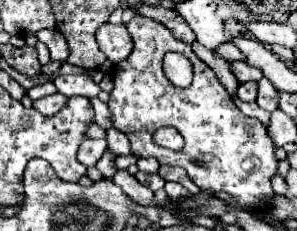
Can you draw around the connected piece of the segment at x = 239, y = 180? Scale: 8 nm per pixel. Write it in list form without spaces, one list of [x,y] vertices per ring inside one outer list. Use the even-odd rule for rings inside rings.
[[[133,16],[133,20],[127,24],[127,30],[133,38],[133,52],[127,60],[113,68],[115,88],[107,106],[111,110],[113,128],[129,138],[131,154],[139,158],[153,156],[159,160],[159,164],[183,166],[187,168],[189,178],[201,190],[227,192],[239,202],[241,208],[249,212],[269,204],[275,196],[271,188],[271,176],[277,172],[277,158],[275,146],[267,136],[265,126],[257,118],[241,114],[213,70],[193,54],[189,44],[177,40],[169,28],[145,16]],[[167,50],[181,52],[191,60],[195,72],[191,86],[177,88],[165,78],[161,62]],[[163,126],[173,126],[185,138],[181,152],[161,148],[151,140],[151,134]],[[219,152],[221,162],[215,162]]]

